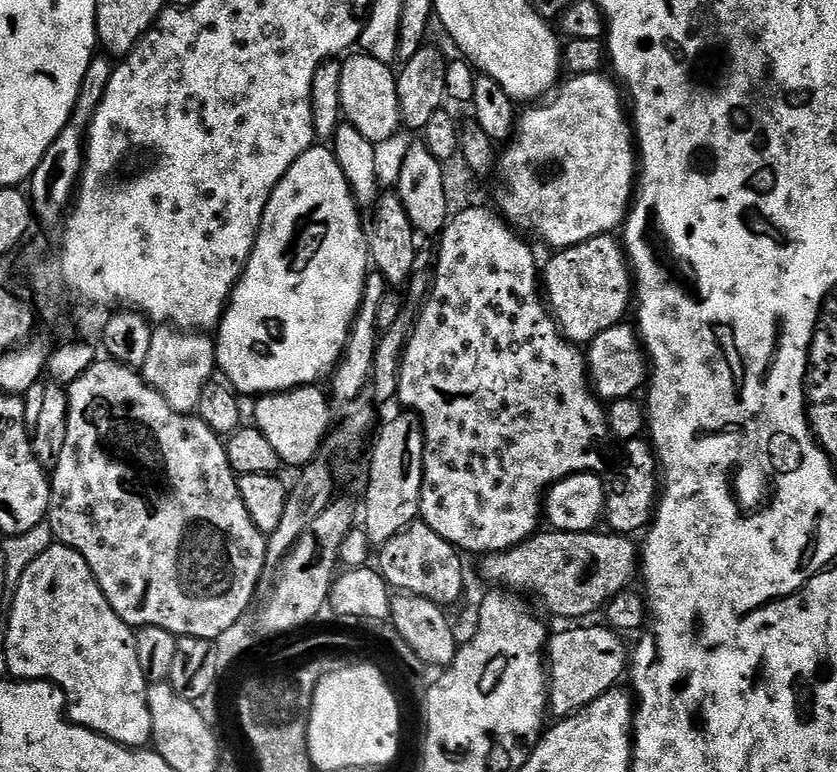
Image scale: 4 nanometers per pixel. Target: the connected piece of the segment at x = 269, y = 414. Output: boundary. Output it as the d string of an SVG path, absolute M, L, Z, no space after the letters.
M309 386L292 388L288 392L269 392L255 401L254 427L266 434L270 446L274 446L274 451L278 453L281 465L288 467L289 464L295 470L303 470L321 455L333 427L332 412L328 409L329 397L326 392L324 397L322 389L320 386Z

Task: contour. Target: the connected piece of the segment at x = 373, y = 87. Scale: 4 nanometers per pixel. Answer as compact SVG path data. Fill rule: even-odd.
M349 55L341 63L341 110L343 119L372 144L386 142L401 131L400 103L398 102L397 73L393 65L378 62L378 58Z

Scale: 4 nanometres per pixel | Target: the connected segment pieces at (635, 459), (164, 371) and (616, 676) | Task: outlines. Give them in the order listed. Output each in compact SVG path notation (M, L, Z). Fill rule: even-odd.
M637 438L623 445L624 461L616 472L616 477L606 484L604 494L604 520L607 527L617 536L635 537L635 532L643 533L649 527L658 504L658 465L656 453L647 439Z
M156 326L152 329L150 350L146 357L146 366L142 370L147 382L174 410L195 413L202 390L213 383L212 372L217 371L216 341L211 335L202 332L186 332L171 326Z
M568 626L565 632L551 637L546 645L546 671L548 674L548 702L553 717L563 718L581 712L594 698L606 694L611 688L621 683L620 675L625 675L630 664L630 648L624 645L625 637L613 632L607 626L601 628L580 628L584 626Z

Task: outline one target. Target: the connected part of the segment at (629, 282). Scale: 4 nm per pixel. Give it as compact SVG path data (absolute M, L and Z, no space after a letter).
M605 234L559 249L549 258L548 265L543 265L542 292L552 319L556 321L564 339L571 340L577 346L591 344L594 338L598 338L598 334L602 334L602 330L610 330L610 326L621 323L627 317L624 315L627 314L628 307L630 312L634 304L634 273L621 241L615 235Z

